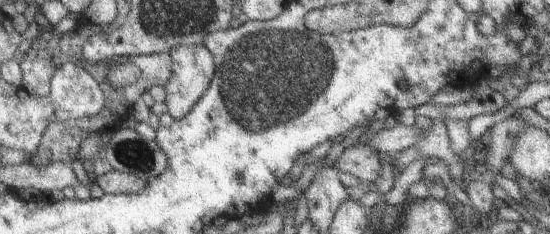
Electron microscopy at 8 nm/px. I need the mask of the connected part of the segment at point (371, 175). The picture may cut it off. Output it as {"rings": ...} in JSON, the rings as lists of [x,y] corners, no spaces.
{"rings":[[[357,144],[344,148],[333,164],[339,173],[349,173],[362,182],[373,182],[380,171],[376,153]]]}

